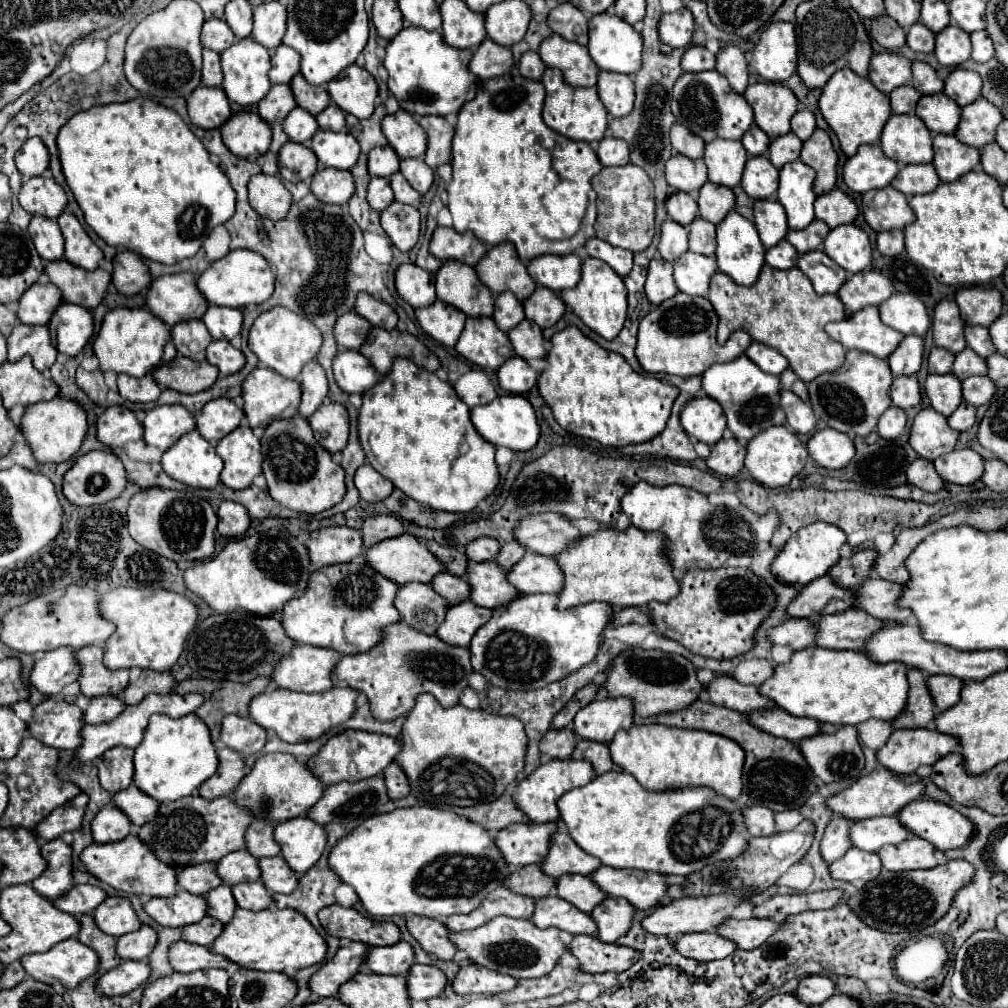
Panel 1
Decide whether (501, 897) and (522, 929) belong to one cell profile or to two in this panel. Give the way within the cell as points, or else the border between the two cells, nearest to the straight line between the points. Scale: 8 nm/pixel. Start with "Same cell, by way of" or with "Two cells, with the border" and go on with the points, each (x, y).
Two cells, with the border (451, 932), (474, 930), (474, 928), (479, 928), (498, 916), (530, 920)

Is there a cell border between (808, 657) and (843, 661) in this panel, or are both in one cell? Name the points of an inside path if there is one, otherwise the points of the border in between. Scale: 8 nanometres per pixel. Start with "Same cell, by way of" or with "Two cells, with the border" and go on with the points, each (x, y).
Same cell, by way of (806, 671)

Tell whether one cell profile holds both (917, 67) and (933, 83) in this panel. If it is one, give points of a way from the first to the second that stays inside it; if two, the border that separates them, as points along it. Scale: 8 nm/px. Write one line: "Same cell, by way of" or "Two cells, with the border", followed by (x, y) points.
Same cell, by way of (925, 71)

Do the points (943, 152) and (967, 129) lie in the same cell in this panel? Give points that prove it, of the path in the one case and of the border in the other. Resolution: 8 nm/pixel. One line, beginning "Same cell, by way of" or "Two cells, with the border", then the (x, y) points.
Two cells, with the border (954, 133), (956, 135), (956, 138), (958, 138), (958, 140), (960, 140), (962, 144), (967, 144), (968, 146), (973, 146), (974, 148), (981, 149)

